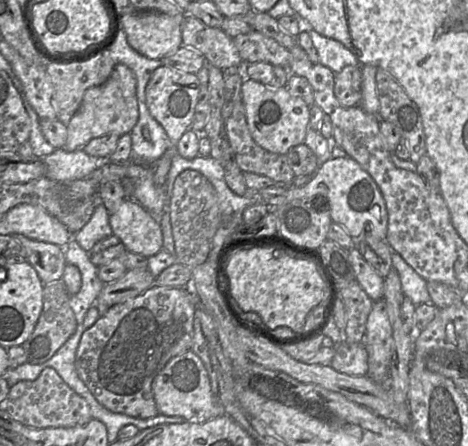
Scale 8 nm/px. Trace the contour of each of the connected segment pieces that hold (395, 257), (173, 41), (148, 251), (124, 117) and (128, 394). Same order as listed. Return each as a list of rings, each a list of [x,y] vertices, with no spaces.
[[[392,251],[392,267],[399,275],[404,295],[415,306],[420,304],[433,304],[427,289],[427,281],[395,251]]]
[[[157,11],[122,15],[129,45],[148,59],[162,59],[182,46],[181,21]]]
[[[125,199],[119,209],[109,216],[113,235],[118,237],[125,248],[146,258],[156,255],[163,249],[163,236],[160,224],[134,199]]]
[[[118,63],[104,84],[84,93],[79,109],[67,125],[67,140],[62,149],[69,152],[82,149],[92,139],[106,134],[130,134],[138,118],[136,77],[130,68]]]
[[[154,284],[137,297],[111,306],[80,339],[75,359],[79,378],[111,412],[140,419],[157,416],[152,382],[172,358],[191,350],[194,314],[190,287]]]

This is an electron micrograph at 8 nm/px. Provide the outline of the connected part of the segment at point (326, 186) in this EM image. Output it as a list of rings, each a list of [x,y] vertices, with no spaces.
[[[349,156],[330,158],[301,187],[295,187],[291,183],[287,188],[268,187],[253,193],[258,193],[260,201],[270,208],[280,207],[293,200],[324,198],[328,203],[332,222],[344,227],[351,237],[358,238],[368,233],[377,240],[386,241],[388,212],[383,195],[371,175]]]

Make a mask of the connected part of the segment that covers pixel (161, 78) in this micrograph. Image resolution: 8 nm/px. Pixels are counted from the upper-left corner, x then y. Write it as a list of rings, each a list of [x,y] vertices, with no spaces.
[[[162,65],[160,67],[158,67],[152,74],[147,86],[146,86],[146,90],[145,90],[145,96],[146,96],[146,105],[147,105],[147,108],[151,114],[151,116],[164,128],[165,132],[167,133],[167,136],[170,140],[170,148],[163,154],[163,156],[158,159],[154,164],[145,164],[145,165],[154,165],[154,169],[153,169],[153,181],[154,181],[154,184],[157,186],[157,187],[163,187],[165,185],[165,182],[166,182],[166,179],[167,179],[167,175],[168,175],[168,172],[170,170],[170,167],[171,167],[171,163],[172,163],[172,159],[174,157],[176,153],[176,145],[178,143],[178,141],[180,140],[180,138],[183,136],[183,134],[191,128],[191,124],[192,124],[192,121],[193,121],[193,116],[194,116],[194,113],[195,113],[195,108],[196,108],[196,105],[197,105],[197,100],[198,100],[198,95],[199,95],[199,89],[200,89],[200,82],[199,82],[199,79],[197,77],[196,74],[194,73],[187,73],[187,72],[183,72],[183,71],[180,71],[180,70],[177,70],[177,69],[174,69],[174,68],[171,68],[169,66],[165,66],[165,65]]]

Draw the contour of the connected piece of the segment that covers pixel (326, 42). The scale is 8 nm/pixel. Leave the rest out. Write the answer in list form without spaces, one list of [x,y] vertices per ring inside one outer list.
[[[310,30],[309,35],[319,55],[319,63],[330,68],[335,74],[349,65],[359,65],[359,60],[341,42]]]

